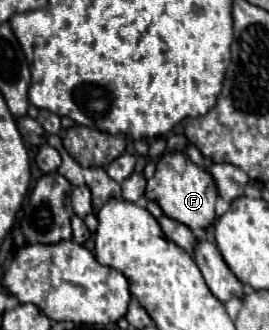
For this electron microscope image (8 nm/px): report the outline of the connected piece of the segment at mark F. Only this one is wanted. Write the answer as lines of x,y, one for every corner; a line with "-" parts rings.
168,155
162,157
156,165
156,173
152,179
148,179
148,187
146,187
146,193
144,193
146,199
150,201
156,201
164,215
168,215
170,219
178,221
178,223
184,223
186,227
190,227
192,231
194,229
204,229
208,225
214,223
216,219
216,213
214,213
214,203
216,203
216,187
214,187
214,181
212,177
198,165
194,165
192,161
188,161
186,169
182,173
174,171
168,163

